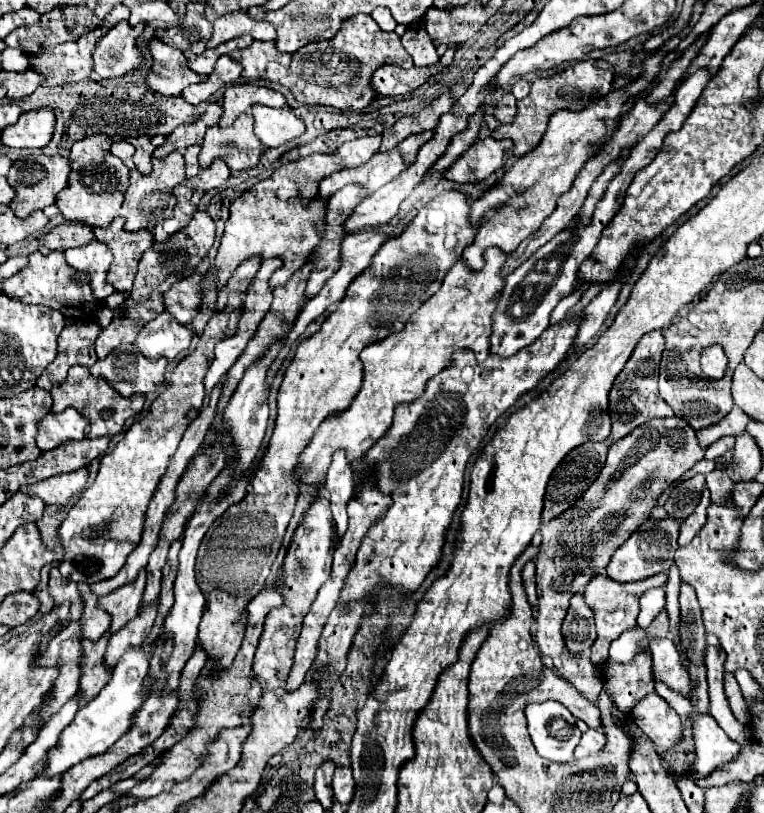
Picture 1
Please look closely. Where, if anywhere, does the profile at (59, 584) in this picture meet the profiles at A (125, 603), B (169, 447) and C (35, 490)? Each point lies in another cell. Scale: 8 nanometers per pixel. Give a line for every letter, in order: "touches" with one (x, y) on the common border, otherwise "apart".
A: apart
B: touches (65, 576)
C: apart

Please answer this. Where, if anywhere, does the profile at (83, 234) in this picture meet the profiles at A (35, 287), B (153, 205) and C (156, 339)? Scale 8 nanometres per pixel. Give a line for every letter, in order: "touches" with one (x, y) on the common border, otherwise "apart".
A: touches (50, 253)
B: apart
C: apart

